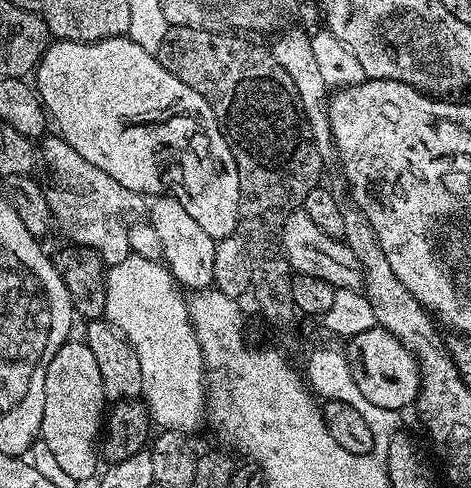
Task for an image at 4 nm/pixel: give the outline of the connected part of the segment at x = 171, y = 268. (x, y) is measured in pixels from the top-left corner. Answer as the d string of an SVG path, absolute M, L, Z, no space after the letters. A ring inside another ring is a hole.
M180 197L155 199L149 206L147 221L159 235L164 250L164 265L178 283L185 288L191 286L189 288L195 292L210 289L213 286L217 244L214 235L199 228L199 220L194 220L191 212L187 212L184 201Z

